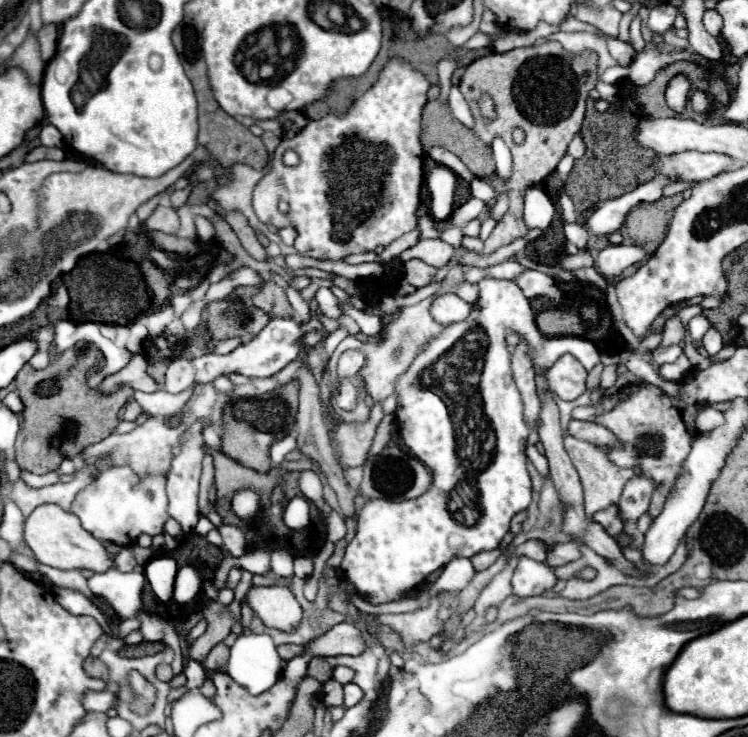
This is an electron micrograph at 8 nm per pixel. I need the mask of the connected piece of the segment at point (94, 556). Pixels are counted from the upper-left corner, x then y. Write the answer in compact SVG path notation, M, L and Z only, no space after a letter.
M56 504L38 506L30 514L30 518L24 524L24 540L32 548L38 562L60 570L88 568L92 572L106 572L114 568L114 556L106 550L106 546L80 526L80 520L76 514L66 512Z

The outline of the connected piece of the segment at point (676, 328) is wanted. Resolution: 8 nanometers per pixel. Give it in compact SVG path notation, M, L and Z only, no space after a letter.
M672 316L672 318L666 322L666 328L664 328L660 346L662 346L662 348L668 348L668 346L672 346L672 344L680 344L684 332L686 332L686 330L684 330L684 324L680 322L680 318L678 318L678 316Z

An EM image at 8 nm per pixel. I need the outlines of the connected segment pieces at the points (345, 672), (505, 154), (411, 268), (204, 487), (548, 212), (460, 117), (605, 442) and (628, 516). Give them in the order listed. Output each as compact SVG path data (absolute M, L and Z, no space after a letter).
M336 666L336 668L332 670L332 678L334 678L336 682L340 682L340 684L352 682L352 676L354 676L354 670L344 668L344 666Z
M496 138L494 144L492 144L492 152L494 152L494 160L496 160L496 166L502 174L502 178L508 178L510 166L512 166L512 156L510 156L508 146L500 138Z
M408 260L408 262L404 264L404 268L406 268L406 276L404 276L404 278L406 278L406 282L410 282L414 288L422 288L422 286L430 284L432 278L434 278L434 274L436 274L436 268L424 264L422 260Z
M206 454L202 460L202 478L200 478L200 510L204 514L208 514L208 488L214 482L214 464L212 464L212 456Z
M528 188L524 192L524 220L528 228L548 228L554 218L554 204L548 198L548 194L540 188Z
M452 88L452 90L450 90L450 100L448 100L448 104L450 104L450 110L452 110L452 114L454 114L454 118L456 118L458 122L462 122L462 124L468 126L468 128L474 126L472 112L470 112L468 104L464 102L464 96L460 94L458 88Z
M572 420L572 422L568 424L568 432L570 432L574 438L586 440L586 442L598 446L598 448L604 448L604 446L612 446L612 444L614 444L614 436L612 436L612 432L606 430L606 428L600 426L600 424Z
M634 476L626 486L624 486L624 492L622 492L622 498L618 500L618 510L620 510L620 518L624 522L628 520L636 520L640 518L648 506L650 506L650 498L652 498L652 492L656 488L656 482L646 478L646 476Z

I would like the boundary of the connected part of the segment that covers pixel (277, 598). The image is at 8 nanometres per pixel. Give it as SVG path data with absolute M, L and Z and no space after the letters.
M250 586L242 604L248 604L256 618L268 628L294 632L304 610L288 586Z

